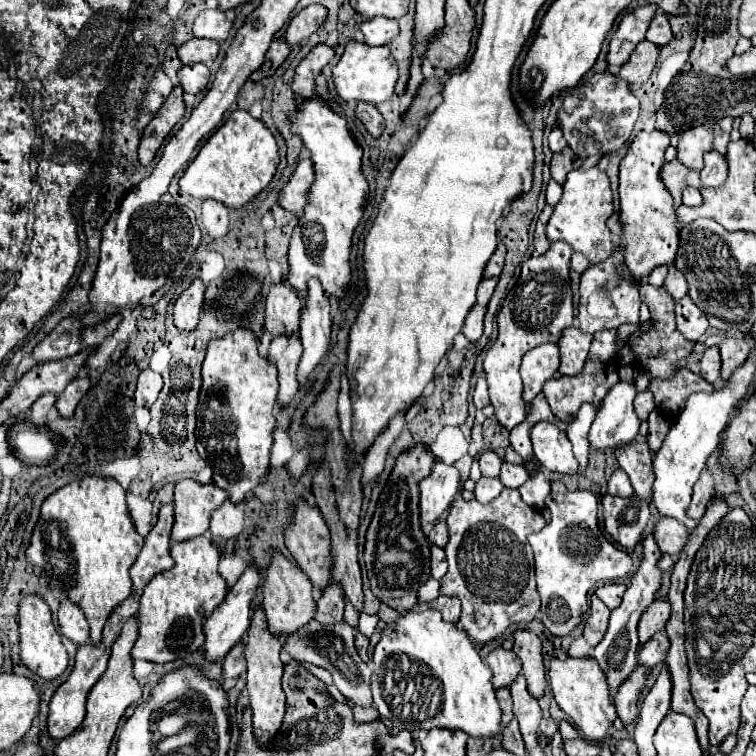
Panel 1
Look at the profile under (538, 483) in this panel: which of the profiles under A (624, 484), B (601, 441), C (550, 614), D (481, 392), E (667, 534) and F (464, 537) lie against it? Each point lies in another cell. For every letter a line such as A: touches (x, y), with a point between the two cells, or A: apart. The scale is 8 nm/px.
A: apart
B: apart
C: touches (548, 493)
D: apart
E: apart
F: touches (525, 502)

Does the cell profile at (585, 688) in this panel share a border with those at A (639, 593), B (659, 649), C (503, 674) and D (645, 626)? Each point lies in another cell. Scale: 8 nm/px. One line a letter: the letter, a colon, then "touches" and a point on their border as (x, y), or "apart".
A: touches (602, 672)
B: apart
C: apart
D: apart

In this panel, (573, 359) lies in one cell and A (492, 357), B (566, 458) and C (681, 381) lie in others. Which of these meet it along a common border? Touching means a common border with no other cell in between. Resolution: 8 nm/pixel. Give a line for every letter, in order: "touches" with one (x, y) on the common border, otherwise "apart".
A: touches (563, 330)
B: apart
C: apart

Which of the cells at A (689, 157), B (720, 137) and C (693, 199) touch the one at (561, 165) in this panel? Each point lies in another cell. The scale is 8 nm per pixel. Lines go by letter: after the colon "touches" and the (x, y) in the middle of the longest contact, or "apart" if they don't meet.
A: apart
B: apart
C: apart

